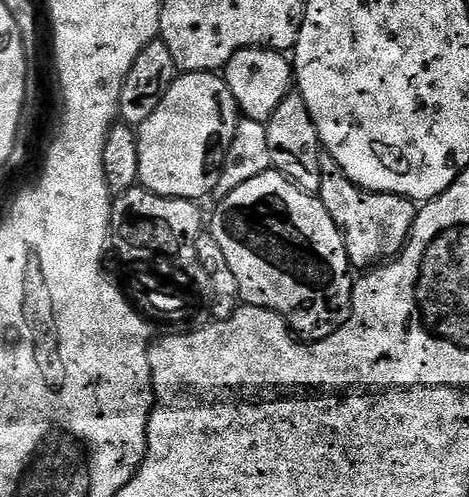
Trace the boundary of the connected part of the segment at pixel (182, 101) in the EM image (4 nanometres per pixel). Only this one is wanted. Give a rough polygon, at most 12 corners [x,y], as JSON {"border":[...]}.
{"border":[[181,73],[137,129],[139,185],[204,202],[239,110],[224,76]]}

